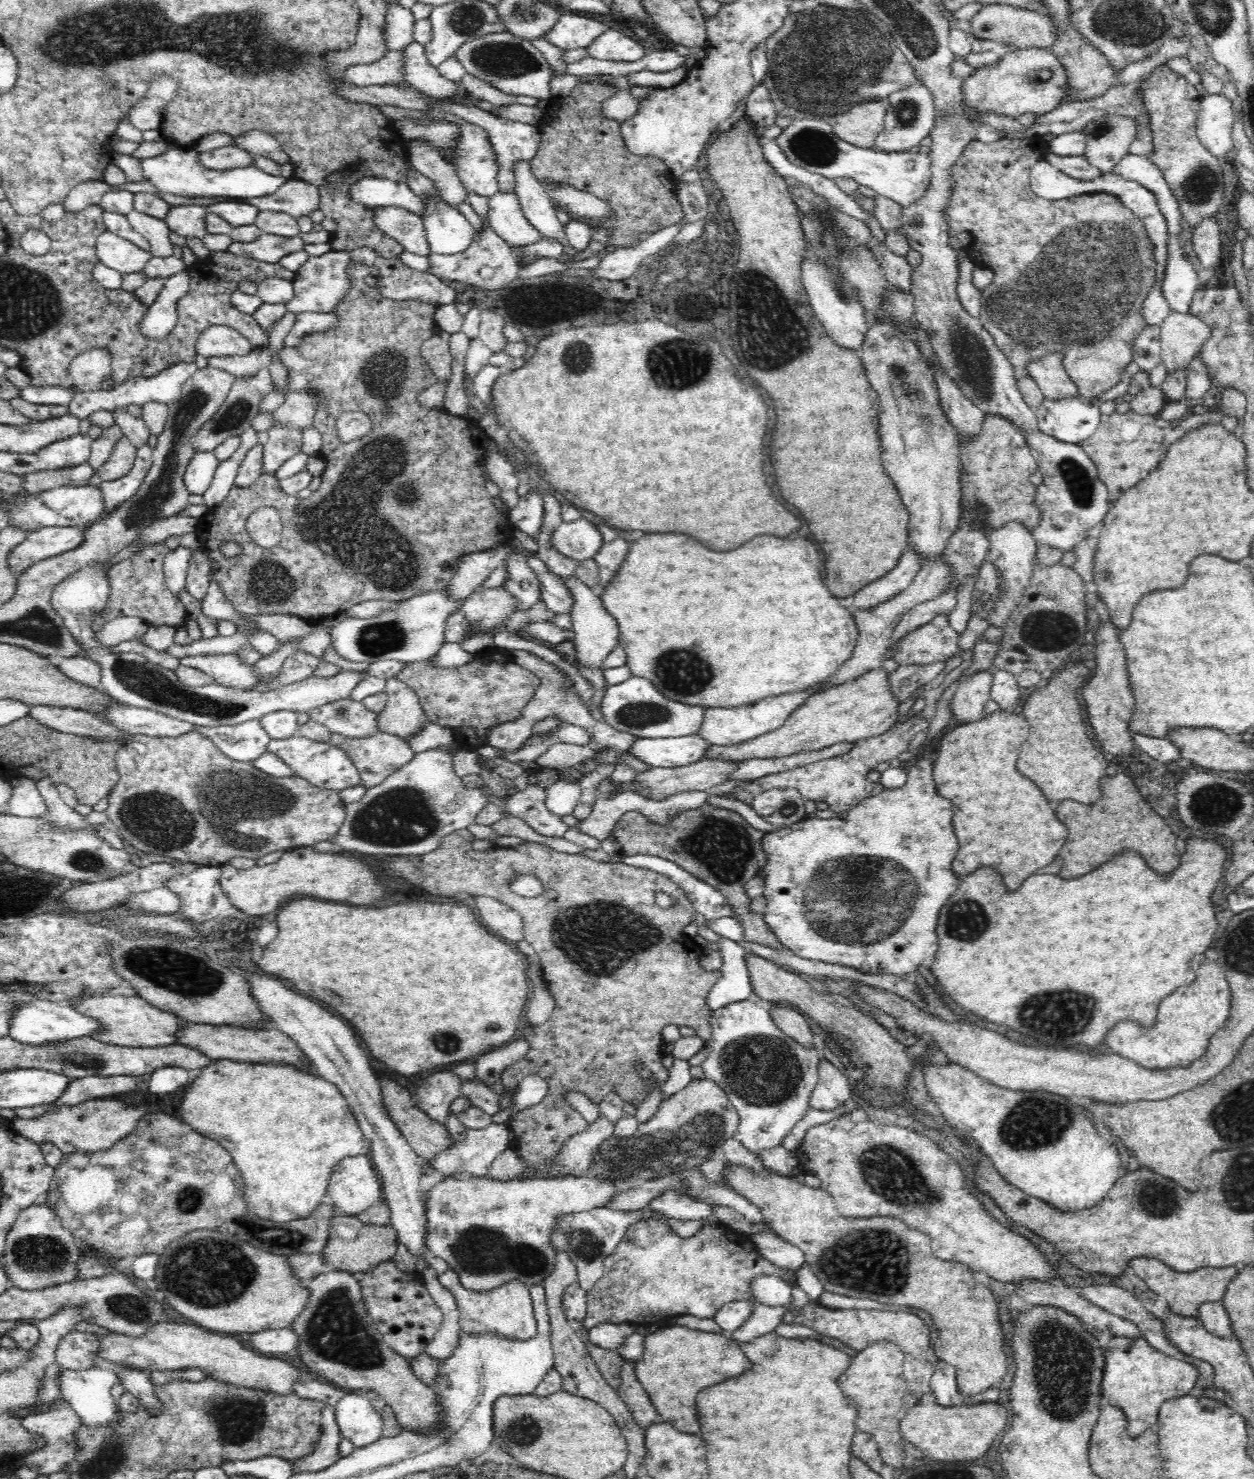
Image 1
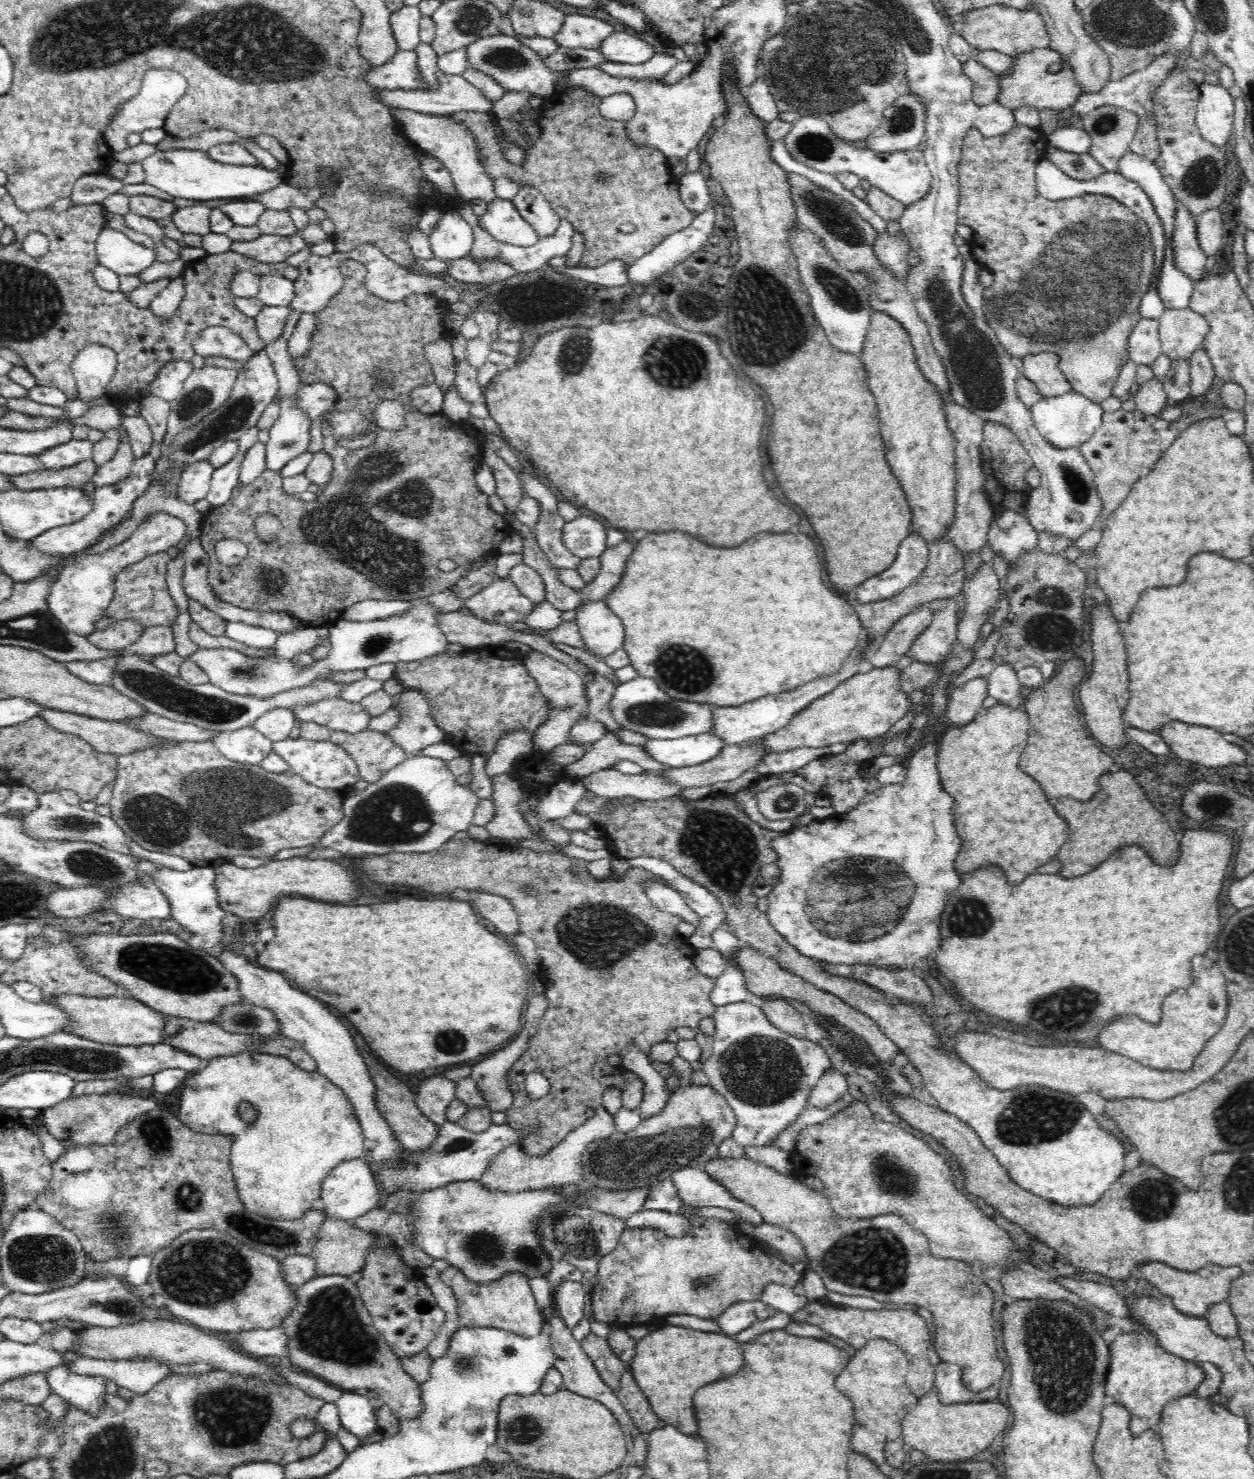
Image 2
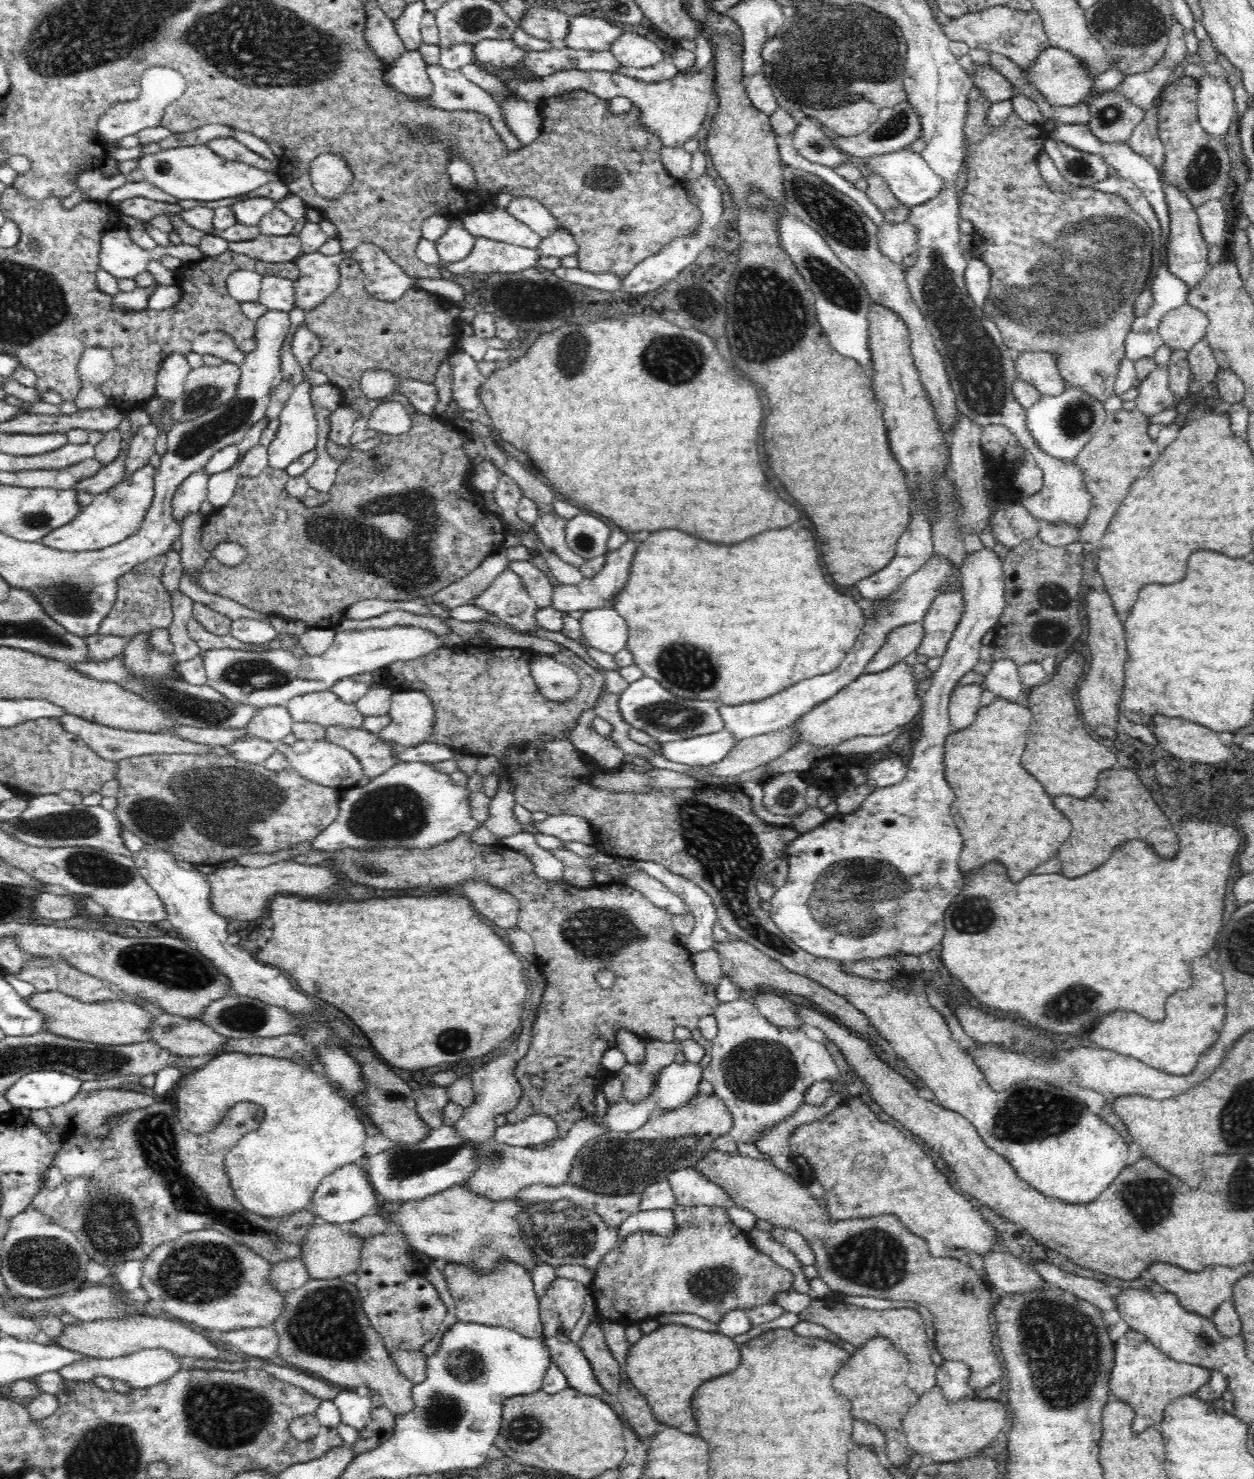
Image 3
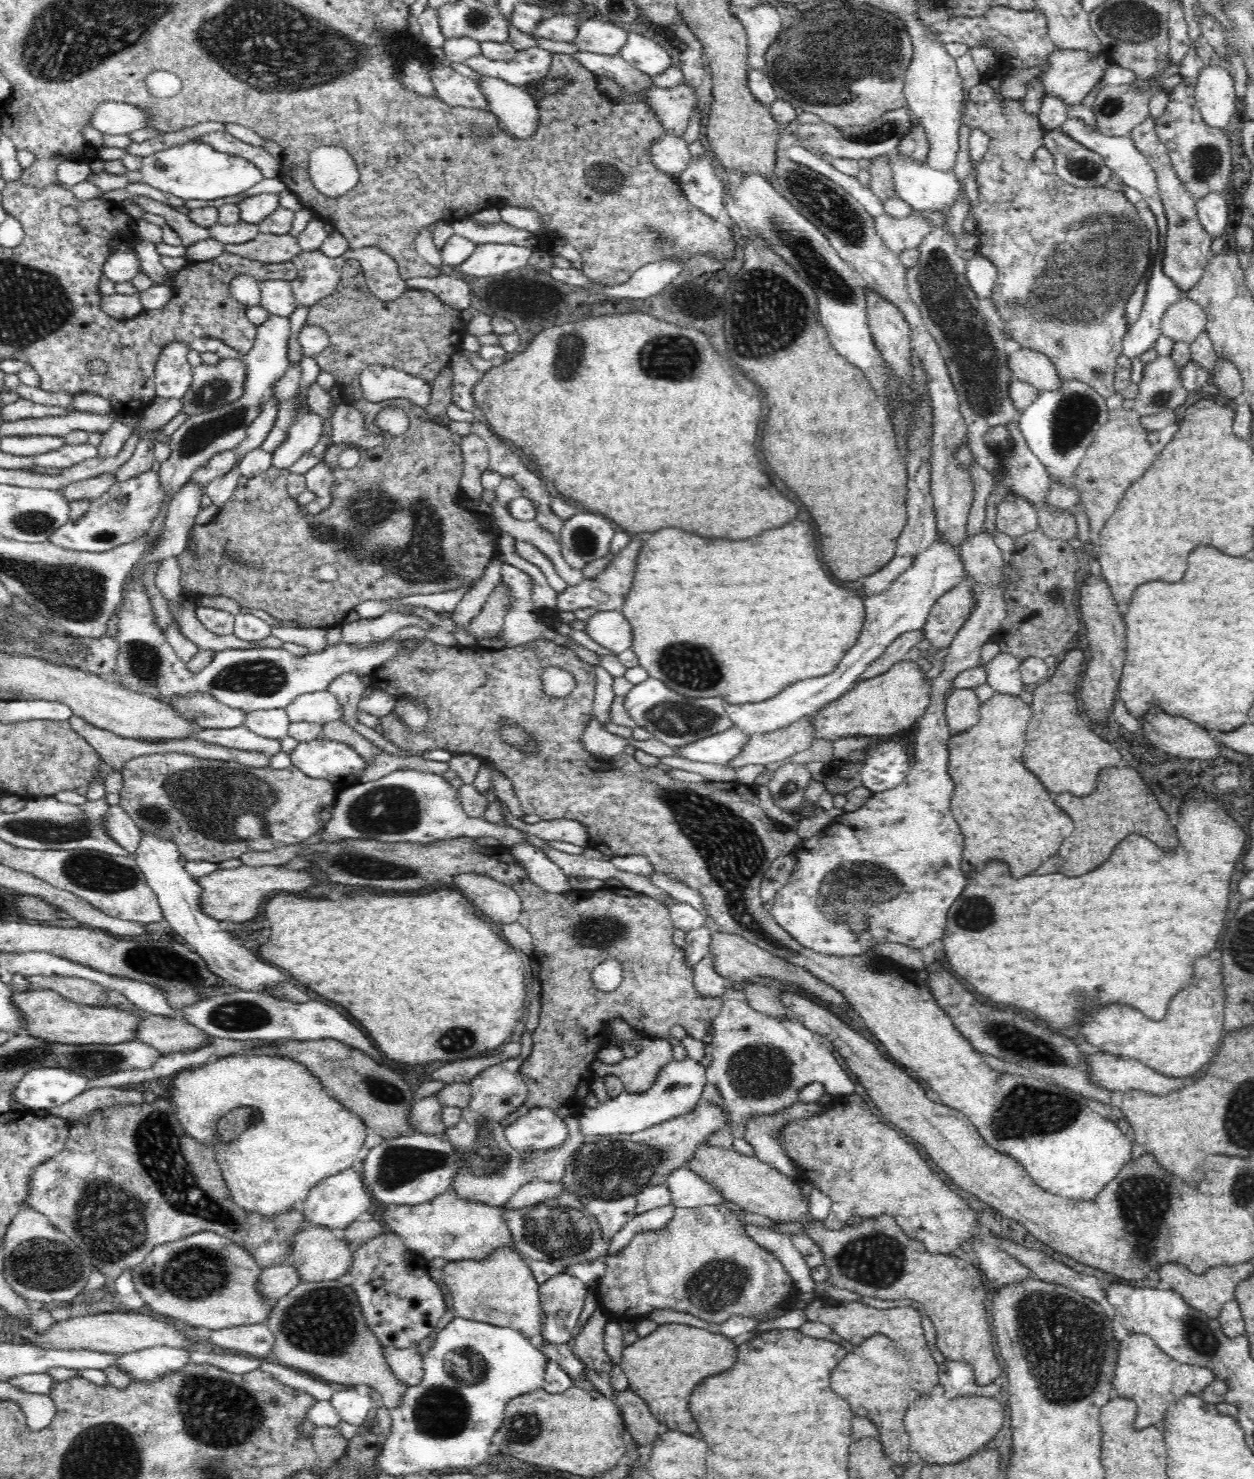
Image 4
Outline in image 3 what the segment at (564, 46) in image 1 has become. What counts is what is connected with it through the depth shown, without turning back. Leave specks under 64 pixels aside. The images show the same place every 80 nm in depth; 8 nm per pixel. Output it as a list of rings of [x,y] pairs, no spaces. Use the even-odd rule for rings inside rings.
[[[577,15],[569,18],[569,31],[563,41],[576,50],[606,52],[622,33],[622,29],[604,18]]]

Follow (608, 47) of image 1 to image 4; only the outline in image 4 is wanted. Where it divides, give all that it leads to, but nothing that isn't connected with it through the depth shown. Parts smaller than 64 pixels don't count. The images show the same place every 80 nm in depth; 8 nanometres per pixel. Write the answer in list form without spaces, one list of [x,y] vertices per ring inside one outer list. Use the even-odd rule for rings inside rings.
[[[629,32],[618,55],[636,69],[652,76],[670,68],[672,60],[663,47],[639,33]]]

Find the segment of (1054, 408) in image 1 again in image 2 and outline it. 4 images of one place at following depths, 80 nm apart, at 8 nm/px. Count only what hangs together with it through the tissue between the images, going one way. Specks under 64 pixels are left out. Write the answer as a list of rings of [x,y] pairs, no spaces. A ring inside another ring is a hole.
[[[1074,391],[1058,397],[1044,397],[1030,410],[1035,429],[1056,449],[1078,449],[1083,442],[1092,438],[1102,425],[1104,414],[1100,403],[1094,403],[1083,394]]]

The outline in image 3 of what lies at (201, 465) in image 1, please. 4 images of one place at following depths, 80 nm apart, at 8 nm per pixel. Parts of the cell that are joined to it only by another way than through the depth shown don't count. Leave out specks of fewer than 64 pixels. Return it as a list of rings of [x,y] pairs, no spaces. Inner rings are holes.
[[[202,469],[190,474],[190,477],[178,486],[173,496],[172,514],[180,523],[182,534],[184,534],[185,516],[188,513],[198,512],[202,502],[207,499],[208,482],[209,475]]]

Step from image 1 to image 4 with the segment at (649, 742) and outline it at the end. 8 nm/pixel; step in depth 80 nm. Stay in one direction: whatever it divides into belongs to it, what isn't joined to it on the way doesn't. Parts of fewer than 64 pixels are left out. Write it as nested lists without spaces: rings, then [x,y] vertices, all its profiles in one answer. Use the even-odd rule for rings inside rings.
[[[732,726],[724,732],[689,742],[682,748],[674,747],[673,750],[677,752],[675,756],[688,760],[723,765],[744,748],[749,736],[739,726]]]

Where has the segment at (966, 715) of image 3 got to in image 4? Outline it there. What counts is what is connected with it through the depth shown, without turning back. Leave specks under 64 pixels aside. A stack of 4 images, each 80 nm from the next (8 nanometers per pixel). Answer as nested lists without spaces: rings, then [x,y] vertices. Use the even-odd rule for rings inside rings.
[[[956,689],[946,700],[946,721],[950,736],[972,728],[979,721],[981,702],[975,689]]]

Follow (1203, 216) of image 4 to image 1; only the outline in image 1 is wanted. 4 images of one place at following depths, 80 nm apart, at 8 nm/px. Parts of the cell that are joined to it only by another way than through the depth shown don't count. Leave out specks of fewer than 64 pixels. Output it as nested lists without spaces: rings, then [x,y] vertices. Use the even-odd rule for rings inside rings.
[[[1216,217],[1204,220],[1193,230],[1193,249],[1199,258],[1201,268],[1210,268],[1221,262],[1222,240]]]

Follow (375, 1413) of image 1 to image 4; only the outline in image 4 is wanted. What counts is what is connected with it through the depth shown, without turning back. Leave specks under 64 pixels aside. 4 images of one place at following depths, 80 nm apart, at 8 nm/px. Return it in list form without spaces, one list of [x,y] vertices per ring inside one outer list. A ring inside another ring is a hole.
[[[339,1387],[338,1391],[332,1396],[331,1404],[336,1408],[341,1421],[362,1426],[371,1409],[372,1400],[369,1396],[360,1396],[351,1387]]]

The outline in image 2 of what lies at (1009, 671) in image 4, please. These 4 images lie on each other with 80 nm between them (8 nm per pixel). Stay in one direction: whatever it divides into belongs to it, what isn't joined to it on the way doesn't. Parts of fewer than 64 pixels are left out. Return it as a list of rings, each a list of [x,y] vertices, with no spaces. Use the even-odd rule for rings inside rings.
[[[1009,664],[995,665],[994,671],[988,676],[988,694],[999,704],[1021,701],[1022,685],[1014,668]]]

